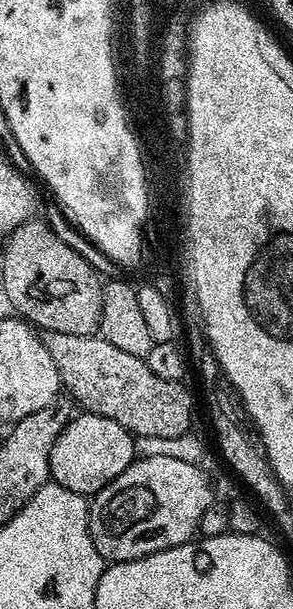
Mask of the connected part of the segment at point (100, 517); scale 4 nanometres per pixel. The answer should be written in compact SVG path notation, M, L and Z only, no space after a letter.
M150 453L154 455L146 455L135 458L132 465L128 465L128 469L124 469L124 473L120 473L120 477L116 477L104 489L100 489L97 495L93 496L90 503L90 536L96 545L96 549L102 554L103 560L110 563L124 563L128 559L142 559L146 555L152 553L160 553L164 549L172 549L178 547L182 543L189 543L199 534L199 523L201 515L209 506L215 503L216 495L214 495L214 487L210 484L210 479L201 470L203 469L197 463L189 463L188 461L176 461L176 457L164 457L160 453Z

